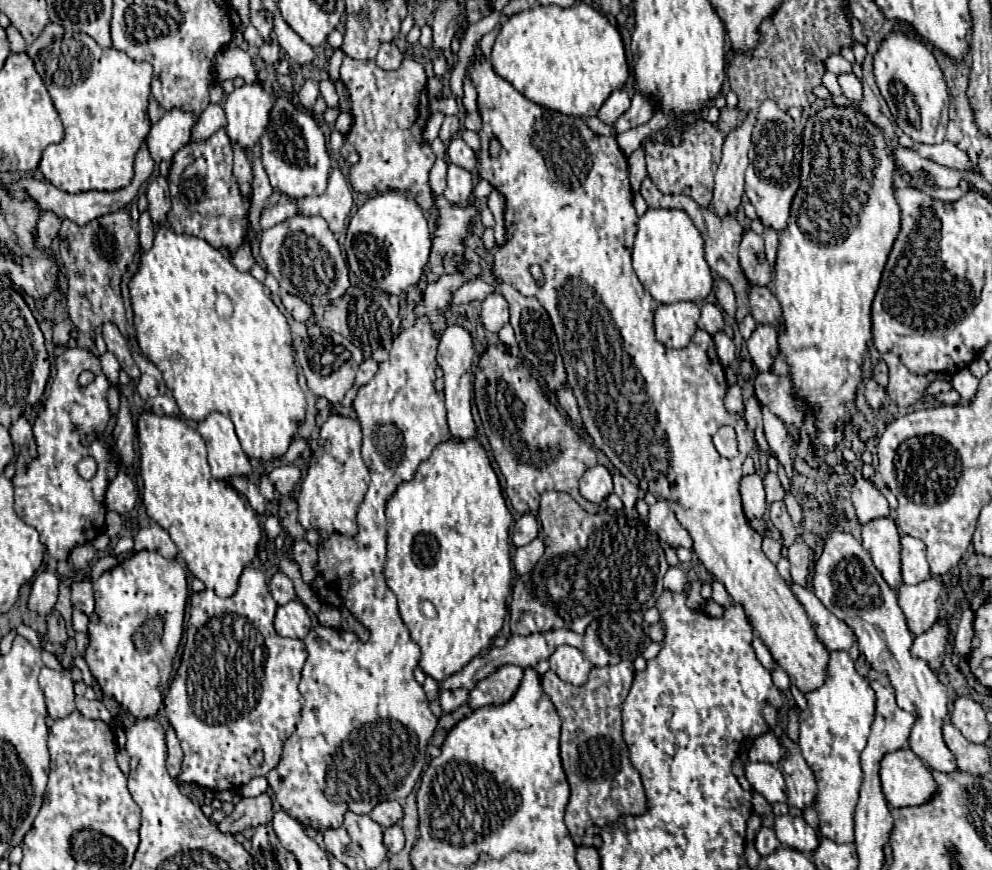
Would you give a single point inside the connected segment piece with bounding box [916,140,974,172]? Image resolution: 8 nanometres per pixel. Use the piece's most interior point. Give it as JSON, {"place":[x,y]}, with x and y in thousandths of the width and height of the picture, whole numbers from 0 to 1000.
{"place":[956,177]}

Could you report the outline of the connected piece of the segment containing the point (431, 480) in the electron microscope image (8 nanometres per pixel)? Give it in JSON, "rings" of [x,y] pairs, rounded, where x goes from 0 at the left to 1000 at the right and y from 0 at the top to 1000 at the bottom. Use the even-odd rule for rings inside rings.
{"rings":[[[452,503],[450,508],[444,508],[431,529],[427,529],[417,549],[413,554],[405,554],[399,566],[395,568],[395,572],[391,575],[389,579],[389,595],[391,595],[391,641],[389,641],[389,648],[387,648],[387,662],[389,662],[389,669],[391,674],[395,676],[395,680],[399,683],[401,687],[401,699],[403,699],[403,708],[407,713],[407,717],[411,720],[413,724],[413,731],[415,736],[423,743],[425,747],[425,759],[423,759],[423,766],[425,770],[435,777],[438,782],[450,782],[452,777],[464,772],[478,754],[484,752],[484,747],[492,745],[496,733],[504,726],[506,717],[508,717],[508,708],[510,708],[510,687],[514,683],[514,669],[516,669],[516,646],[514,646],[514,602],[516,602],[516,591],[510,582],[510,575],[506,570],[506,561],[504,561],[504,554],[502,554],[502,547],[492,529],[492,522],[490,517],[486,515],[486,510],[480,506],[480,503],[472,503],[472,506],[458,506],[458,503]],[[425,692],[435,692],[440,697],[440,708],[438,710],[429,710],[427,703],[425,703]]]}

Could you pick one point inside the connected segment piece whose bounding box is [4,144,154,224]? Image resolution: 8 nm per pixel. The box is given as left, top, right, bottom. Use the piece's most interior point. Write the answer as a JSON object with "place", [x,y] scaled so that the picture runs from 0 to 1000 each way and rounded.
{"place":[81,239]}

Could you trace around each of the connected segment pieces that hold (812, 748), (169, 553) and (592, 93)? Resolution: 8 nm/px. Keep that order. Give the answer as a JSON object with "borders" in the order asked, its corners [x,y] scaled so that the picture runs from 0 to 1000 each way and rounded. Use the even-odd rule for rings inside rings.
{"borders":[[[[853,747],[837,749],[835,779],[829,791],[813,798],[815,811],[806,821],[806,862],[821,887],[825,901],[823,933],[827,940],[827,959],[847,970],[861,968],[861,929],[869,903],[867,864],[873,860],[877,834],[881,828],[883,798],[873,779],[861,770]]],[[[153,600],[149,607],[139,609],[139,614],[135,616],[135,634],[141,632],[155,632],[165,641],[177,641],[177,625],[171,621],[169,611],[157,600]]],[[[581,2],[575,9],[565,9],[558,5],[538,7],[534,11],[516,16],[512,25],[506,28],[500,41],[494,62],[494,74],[502,87],[512,92],[532,115],[567,131],[587,133],[587,136],[601,133],[609,115],[619,103],[627,101],[629,94],[633,92],[633,74],[623,34],[611,23],[611,18],[601,14],[591,2]]]]}

